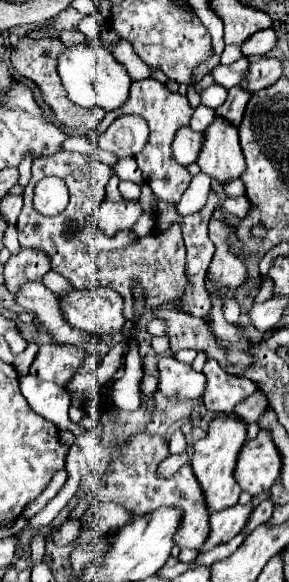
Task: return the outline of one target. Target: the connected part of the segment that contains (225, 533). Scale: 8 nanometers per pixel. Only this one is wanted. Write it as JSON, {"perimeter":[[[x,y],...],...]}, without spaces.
{"perimeter":[[[235,504],[233,508],[225,508],[221,512],[215,512],[209,518],[209,536],[207,536],[205,544],[197,552],[203,554],[203,552],[211,550],[213,546],[225,544],[231,538],[235,538],[243,530],[249,514],[251,514],[251,504],[247,504],[247,506]]]}

